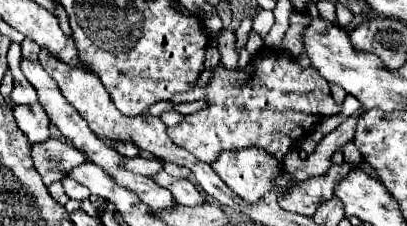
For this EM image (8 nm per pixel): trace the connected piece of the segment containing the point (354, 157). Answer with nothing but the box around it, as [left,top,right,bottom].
[343,142,361,168]

